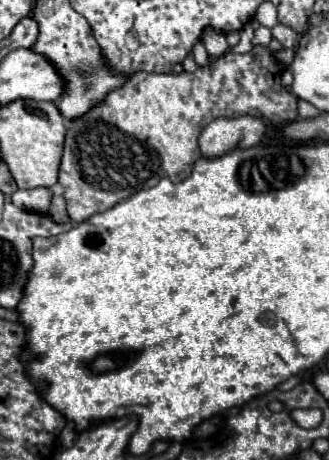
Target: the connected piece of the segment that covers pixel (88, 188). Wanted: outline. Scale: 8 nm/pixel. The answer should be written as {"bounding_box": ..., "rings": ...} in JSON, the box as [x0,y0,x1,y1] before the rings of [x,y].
{"bounding_box":[59,47,297,223],"rings":[[[253,47],[249,53],[245,55],[237,55],[237,53],[225,53],[217,59],[211,61],[209,67],[199,67],[195,73],[181,73],[181,75],[173,75],[173,73],[147,73],[147,71],[137,71],[133,77],[129,77],[121,87],[113,89],[107,93],[107,97],[103,101],[99,101],[97,105],[93,105],[85,115],[77,117],[77,119],[71,119],[67,121],[67,137],[65,137],[65,151],[63,151],[63,161],[61,161],[61,169],[59,169],[59,183],[65,187],[65,201],[67,201],[67,211],[69,211],[69,217],[79,223],[79,221],[85,221],[87,217],[91,217],[93,213],[99,213],[99,211],[105,211],[105,209],[111,209],[115,203],[131,197],[133,193],[137,191],[143,191],[143,189],[151,189],[153,185],[157,185],[159,179],[163,177],[169,177],[171,181],[183,181],[185,177],[189,177],[191,169],[193,169],[193,163],[197,161],[197,157],[201,157],[199,153],[199,147],[197,147],[197,137],[199,133],[203,131],[203,127],[207,127],[211,121],[219,119],[219,117],[241,117],[241,115],[253,115],[253,117],[261,117],[261,119],[267,119],[271,121],[273,125],[285,125],[285,123],[291,123],[297,119],[297,97],[287,91],[283,85],[281,85],[281,73],[283,73],[283,65],[275,59],[273,51],[269,51],[267,47]]]}

